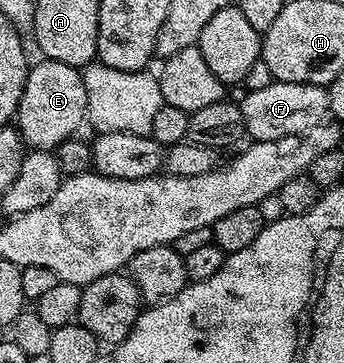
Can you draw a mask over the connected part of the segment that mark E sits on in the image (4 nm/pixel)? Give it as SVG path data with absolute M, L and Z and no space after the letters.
M43 58L26 72L26 84L18 102L16 126L22 142L35 151L53 152L75 134L81 123L87 122L86 90L82 71L60 61Z

